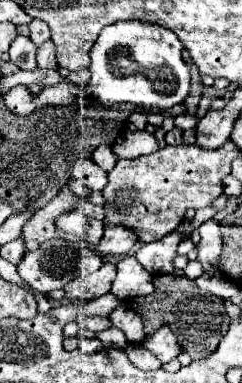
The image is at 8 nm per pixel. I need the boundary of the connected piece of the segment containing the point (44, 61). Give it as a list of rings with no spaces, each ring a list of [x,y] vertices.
[[[47,40],[43,46],[37,48],[37,64],[39,68],[55,68],[57,58],[55,58],[55,44]]]

